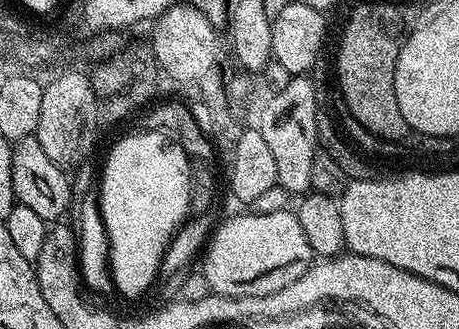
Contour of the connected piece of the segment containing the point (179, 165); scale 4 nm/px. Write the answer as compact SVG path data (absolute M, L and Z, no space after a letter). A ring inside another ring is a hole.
M138 138L138 140L126 141L126 144L117 148L117 152L104 157L105 173L102 174L101 180L99 176L99 188L101 184L102 192L99 196L101 217L104 220L106 234L109 238L109 263L111 265L111 275L113 287L119 293L125 296L141 296L153 284L153 279L159 276L161 272L161 259L165 257L165 249L169 247L169 241L173 239L173 233L181 227L183 221L190 215L189 206L189 189L191 187L191 175L183 168L183 158L181 152L177 148L167 146L166 140L159 138Z

